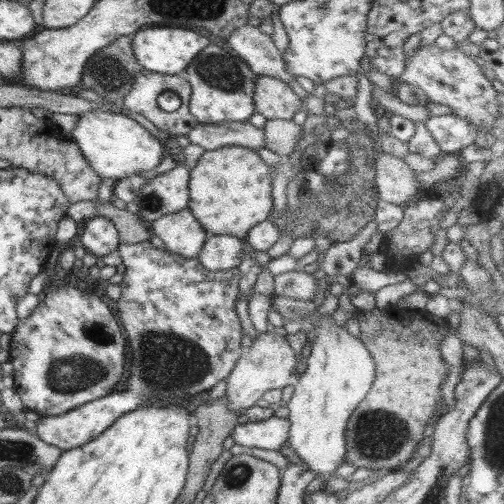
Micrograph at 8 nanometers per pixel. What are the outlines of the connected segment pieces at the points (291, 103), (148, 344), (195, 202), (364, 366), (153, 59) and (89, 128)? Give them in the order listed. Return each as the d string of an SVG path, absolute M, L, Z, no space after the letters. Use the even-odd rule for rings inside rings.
M259 76L256 79L253 103L255 112L265 116L267 120L292 120L296 112L304 109L301 98L288 83L271 76Z
M150 240L138 244L121 242L116 251L126 267L122 282L119 284L122 296L117 300L117 318L120 318L126 340L130 340L132 346L130 376L122 392L112 392L102 399L94 400L59 416L39 418L38 438L46 444L57 447L61 452L82 447L96 439L110 428L116 419L136 408L172 406L191 400L196 394L210 391L230 375L244 351L240 345L244 328L235 311L240 280L240 271L237 268L223 271L208 270L198 259L184 258L166 249L158 249ZM158 328L160 334L170 336L168 338L170 342L158 342Z
M225 146L206 150L198 164L189 170L189 197L187 208L209 235L247 238L250 229L273 212L270 169L262 157L249 148Z
M331 315L320 320L311 337L312 350L306 362L306 371L294 387L290 409L289 446L310 466L315 478L322 478L323 488L328 489L326 479L345 461L346 426L354 408L366 398L374 382L374 360L362 341L336 325Z
M143 28L132 36L133 53L144 69L165 75L183 75L192 59L208 46L208 38L182 28Z
M100 109L77 114L77 124L71 138L98 176L116 180L154 170L161 163L166 148L128 115Z

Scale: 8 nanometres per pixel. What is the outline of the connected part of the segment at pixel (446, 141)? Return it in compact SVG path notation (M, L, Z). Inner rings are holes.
M452 114L432 116L425 122L443 153L456 153L473 144L477 137L474 123Z

